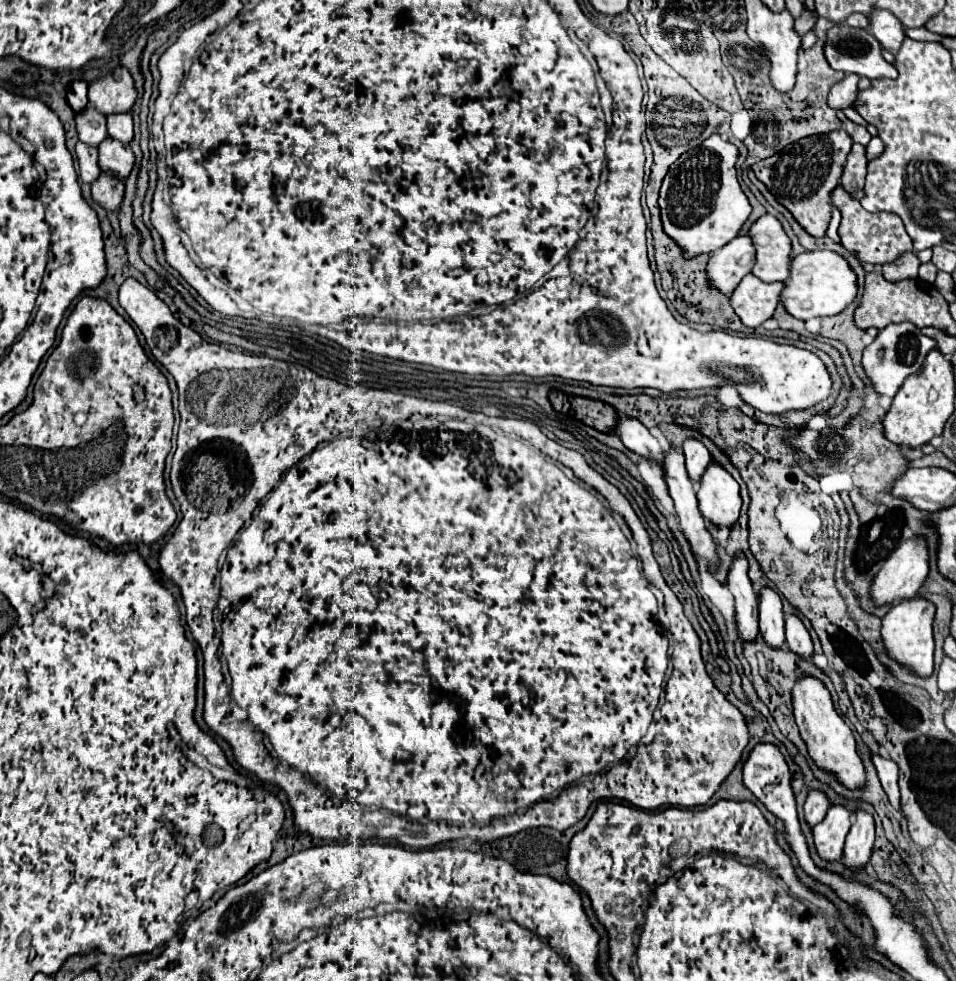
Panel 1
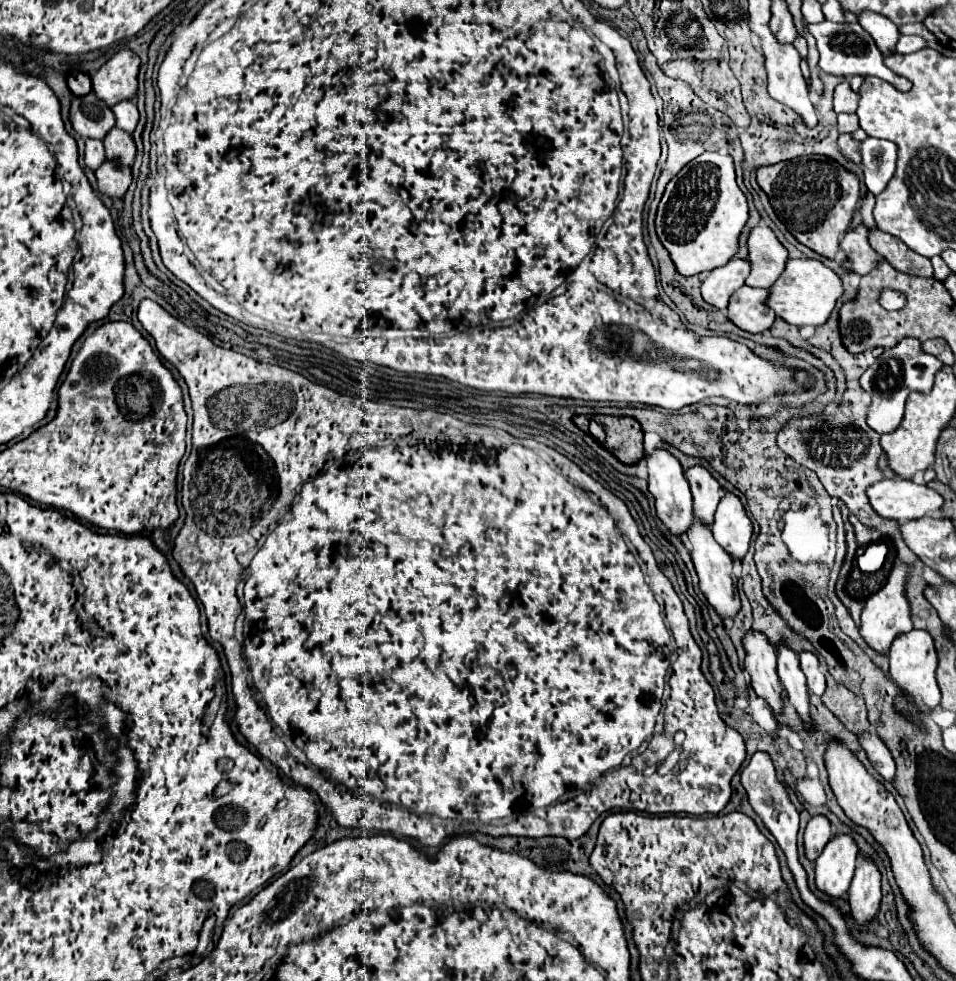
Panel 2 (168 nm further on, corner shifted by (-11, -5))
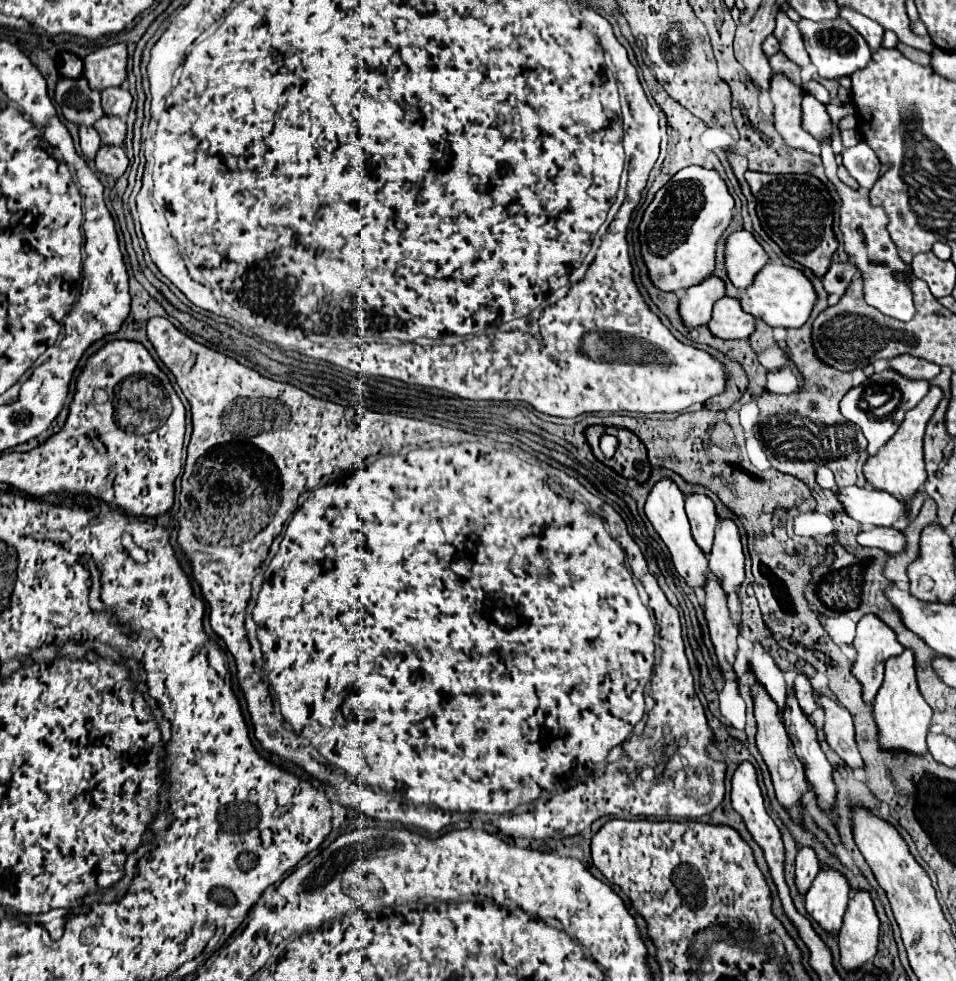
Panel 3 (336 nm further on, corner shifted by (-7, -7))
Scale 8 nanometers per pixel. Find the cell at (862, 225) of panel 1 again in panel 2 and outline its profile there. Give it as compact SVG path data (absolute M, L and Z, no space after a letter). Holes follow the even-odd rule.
M861 222L857 228L851 228L845 232L843 240L841 240L841 248L847 254L851 268L855 272L869 274L869 270L877 268L877 264L885 262L885 258L881 258L881 254L877 254L871 246L869 246L869 228Z

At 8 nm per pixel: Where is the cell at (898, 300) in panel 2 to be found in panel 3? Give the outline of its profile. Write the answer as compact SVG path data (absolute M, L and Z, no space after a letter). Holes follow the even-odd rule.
M823 144L821 148L823 148L821 150L821 160L823 160L825 176L829 178L829 182L833 184L835 192L841 198L839 230L841 230L841 238L843 238L843 250L849 256L849 262L853 262L857 266L859 276L863 278L865 302L869 306L877 308L879 312L883 312L885 316L891 316L891 318L897 318L897 320L903 320L903 322L911 320L915 316L913 294L911 294L913 272L911 272L911 264L901 260L899 250L889 236L889 230L887 230L889 218L885 216L885 210L881 206L871 206L869 196L845 186L837 178L837 162L835 162L831 144ZM897 272L903 274L903 280L895 278Z

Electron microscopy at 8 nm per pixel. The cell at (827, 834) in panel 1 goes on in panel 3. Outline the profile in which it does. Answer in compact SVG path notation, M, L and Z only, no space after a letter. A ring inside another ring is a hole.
M821 868L805 896L807 914L829 934L837 934L849 900L849 884L843 874Z

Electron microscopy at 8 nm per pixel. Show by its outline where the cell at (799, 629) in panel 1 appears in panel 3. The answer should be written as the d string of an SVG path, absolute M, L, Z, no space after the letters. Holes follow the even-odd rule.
M799 674L793 682L793 690L795 690L795 696L797 696L797 702L801 706L801 710L805 712L805 716L811 716L817 708L815 704L815 698L813 698L813 688L811 688L811 682L807 676Z

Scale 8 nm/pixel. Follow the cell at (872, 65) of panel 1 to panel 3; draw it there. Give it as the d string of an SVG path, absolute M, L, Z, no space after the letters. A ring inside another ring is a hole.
M799 20L799 30L805 42L805 50L811 58L811 62L817 66L817 72L821 78L841 78L851 76L853 72L865 68L871 60L871 50L865 44L863 36L849 26L845 20L825 20L825 22L813 22L813 20Z

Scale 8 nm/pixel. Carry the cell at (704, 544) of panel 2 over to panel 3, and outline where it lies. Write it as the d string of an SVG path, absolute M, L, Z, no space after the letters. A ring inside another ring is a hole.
M709 578L705 584L705 618L709 624L711 642L715 646L719 670L723 674L723 680L735 678L735 654L737 654L737 636L739 630L729 618L727 610L727 596L719 584L719 580Z

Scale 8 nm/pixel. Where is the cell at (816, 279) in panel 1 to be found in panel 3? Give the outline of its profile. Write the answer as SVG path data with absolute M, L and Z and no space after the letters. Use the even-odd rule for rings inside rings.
M767 264L765 268L761 268L761 272L757 272L757 276L753 278L753 284L749 288L745 288L745 292L739 300L741 300L741 308L745 312L763 320L769 326L799 328L807 322L811 308L817 300L817 294L801 270L783 266L783 264Z

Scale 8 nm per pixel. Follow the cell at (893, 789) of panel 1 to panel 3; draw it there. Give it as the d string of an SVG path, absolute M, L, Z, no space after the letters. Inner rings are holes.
M815 692L815 698L817 698L817 704L825 712L823 732L825 732L827 744L833 748L837 756L841 756L845 764L849 764L851 768L861 768L863 760L857 750L855 728L853 728L853 718L849 710L819 692Z

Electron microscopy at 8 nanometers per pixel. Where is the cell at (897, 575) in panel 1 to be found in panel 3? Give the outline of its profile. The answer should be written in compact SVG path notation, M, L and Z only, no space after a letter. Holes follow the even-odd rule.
M867 614L857 624L857 636L853 640L857 658L851 664L853 676L863 686L865 704L873 704L873 698L883 682L883 666L889 658L899 656L903 646L897 642L897 636L887 628L877 616Z

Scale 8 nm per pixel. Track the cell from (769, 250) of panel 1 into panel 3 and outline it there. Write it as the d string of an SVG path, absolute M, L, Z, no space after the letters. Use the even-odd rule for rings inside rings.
M739 230L725 240L725 270L735 288L747 288L753 284L753 276L767 264L769 256L747 232Z

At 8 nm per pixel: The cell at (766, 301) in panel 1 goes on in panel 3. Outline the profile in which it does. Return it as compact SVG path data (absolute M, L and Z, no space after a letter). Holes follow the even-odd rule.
M721 298L713 306L713 316L707 324L709 332L723 340L741 340L749 338L755 330L755 318L743 312L739 300Z

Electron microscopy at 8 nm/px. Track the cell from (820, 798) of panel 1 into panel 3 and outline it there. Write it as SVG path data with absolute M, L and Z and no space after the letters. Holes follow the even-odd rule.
M801 848L797 852L797 870L795 870L795 886L799 894L807 894L807 888L813 884L819 872L819 860L813 848Z

